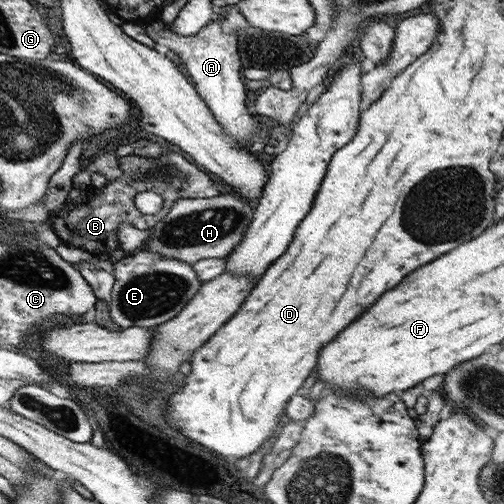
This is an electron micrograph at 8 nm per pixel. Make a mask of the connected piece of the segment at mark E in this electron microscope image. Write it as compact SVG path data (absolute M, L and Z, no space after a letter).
M136 250L123 256L113 264L113 286L108 300L109 314L112 321L122 329L129 327L153 327L170 320L191 300L202 285L192 270L192 265L177 259L168 259L159 253Z

